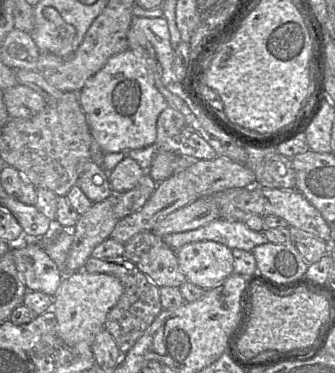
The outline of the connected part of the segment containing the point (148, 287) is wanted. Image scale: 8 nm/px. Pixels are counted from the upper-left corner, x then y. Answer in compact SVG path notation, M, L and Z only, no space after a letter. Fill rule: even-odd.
M90 256L82 270L91 274L113 275L120 281L123 293L117 304L109 311L104 328L114 338L121 353L126 354L162 311L160 287L123 256L103 259Z

